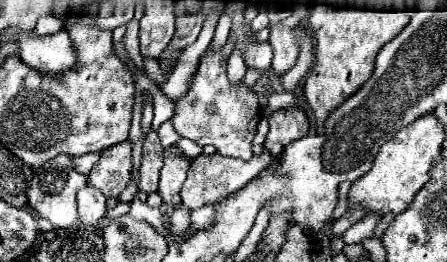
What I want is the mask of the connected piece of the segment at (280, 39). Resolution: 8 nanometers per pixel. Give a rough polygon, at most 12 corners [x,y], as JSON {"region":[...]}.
{"region":[[272,24],[272,70],[288,72],[296,64],[294,28]]}

